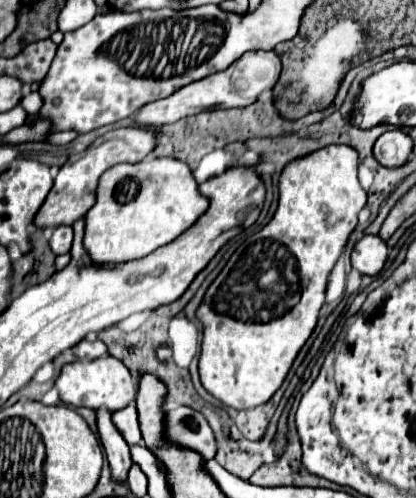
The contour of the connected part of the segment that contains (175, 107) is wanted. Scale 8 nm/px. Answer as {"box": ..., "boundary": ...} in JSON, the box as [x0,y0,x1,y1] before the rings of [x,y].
{"box":[135,51,281,127],"boundary":[[[249,51],[243,57],[239,57],[229,69],[209,75],[205,79],[193,81],[185,87],[181,87],[179,91],[175,91],[173,95],[159,99],[159,101],[151,101],[147,105],[143,105],[137,115],[135,115],[135,123],[137,125],[151,125],[151,127],[161,127],[165,123],[175,123],[183,117],[189,115],[197,115],[201,111],[207,109],[215,109],[215,107],[245,107],[257,101],[257,97],[267,91],[273,89],[273,85],[277,83],[281,73],[281,61],[273,51]]]}

